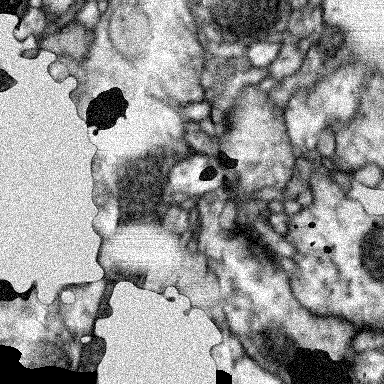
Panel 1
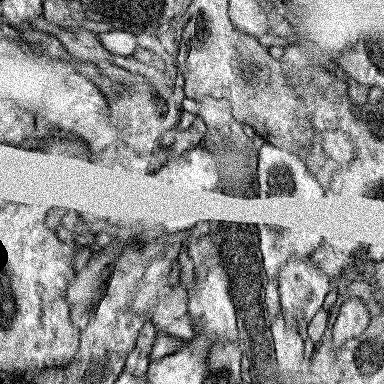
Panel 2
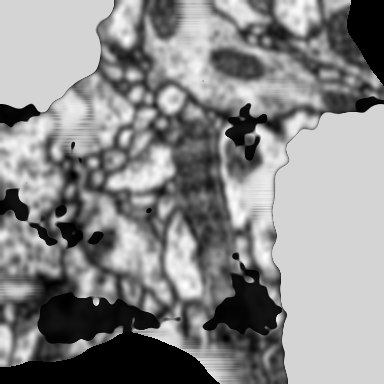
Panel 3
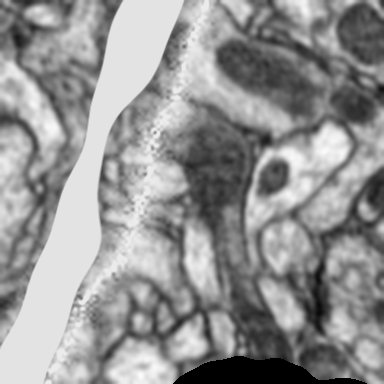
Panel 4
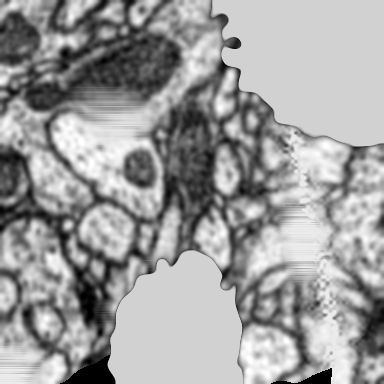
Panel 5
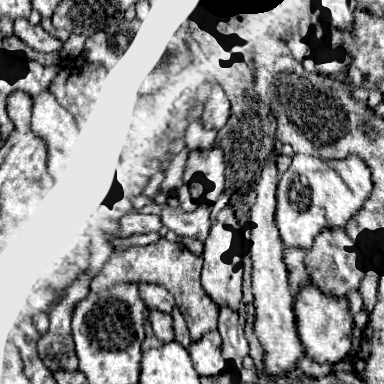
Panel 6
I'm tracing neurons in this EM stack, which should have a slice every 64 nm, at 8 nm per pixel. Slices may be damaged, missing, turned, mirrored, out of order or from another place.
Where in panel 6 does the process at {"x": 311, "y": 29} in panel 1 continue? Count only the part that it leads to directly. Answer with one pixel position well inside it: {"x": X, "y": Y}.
{"x": 45, "y": 2}

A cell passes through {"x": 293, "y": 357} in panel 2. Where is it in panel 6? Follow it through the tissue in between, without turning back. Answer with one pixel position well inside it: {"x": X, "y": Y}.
{"x": 325, "y": 320}

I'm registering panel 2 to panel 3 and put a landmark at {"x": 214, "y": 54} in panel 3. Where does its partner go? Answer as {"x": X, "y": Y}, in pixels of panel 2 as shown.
{"x": 240, "y": 68}

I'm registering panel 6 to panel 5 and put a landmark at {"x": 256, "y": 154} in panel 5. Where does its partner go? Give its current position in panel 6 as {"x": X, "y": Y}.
{"x": 173, "y": 181}

